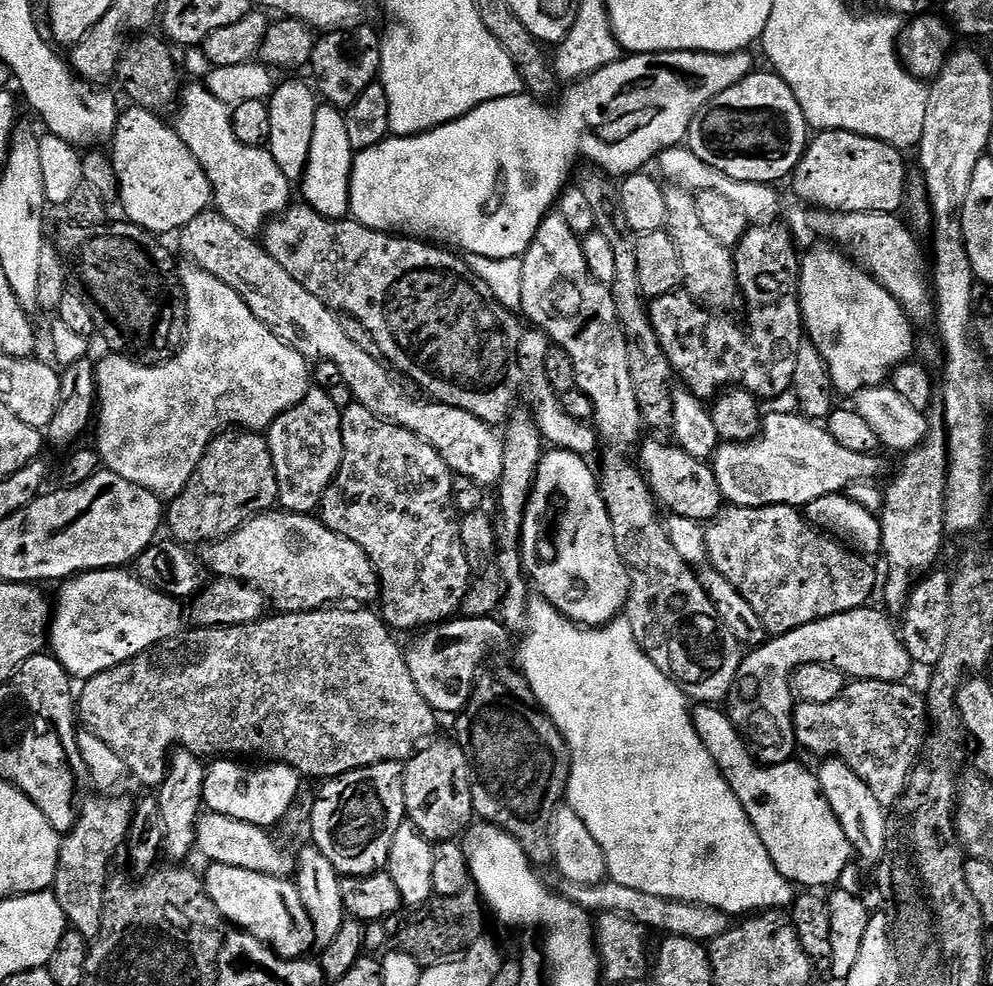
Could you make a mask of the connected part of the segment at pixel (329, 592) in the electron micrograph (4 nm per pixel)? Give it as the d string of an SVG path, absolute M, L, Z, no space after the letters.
M273 511L271 514L255 516L221 540L214 540L203 549L202 564L213 577L221 580L239 580L255 588L270 601L277 613L312 612L325 606L368 606L380 594L380 579L366 558L366 550L350 538L334 534L315 515L298 512Z

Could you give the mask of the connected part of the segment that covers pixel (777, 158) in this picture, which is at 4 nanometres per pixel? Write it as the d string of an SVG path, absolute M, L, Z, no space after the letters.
M771 70L753 71L751 76L742 78L730 90L722 90L690 122L688 127L687 148L692 151L706 166L714 166L726 178L738 182L754 182L755 184L775 185L775 180L791 177L795 172L798 162L804 156L804 149L808 147L810 139L810 125L802 106L794 98L790 86L781 76Z

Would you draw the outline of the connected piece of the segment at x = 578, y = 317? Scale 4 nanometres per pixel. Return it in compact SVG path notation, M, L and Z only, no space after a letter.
M549 214L544 217L543 222L538 226L538 230L534 234L534 238L532 239L532 244L527 250L525 250L522 259L520 260L520 265L522 266L522 296L520 298L520 308L522 309L522 316L525 321L533 329L539 330L544 333L545 336L548 337L549 341L555 347L561 348L562 351L568 355L570 358L570 362L574 366L574 374L576 375L576 388L579 391L582 391L586 394L586 398L590 400L592 403L592 420L594 421L594 427L596 430L596 434L599 440L599 443L602 445L602 452L604 448L604 469L599 469L598 472L598 487L600 489L600 496L604 500L604 505L606 506L606 510L610 514L610 526L614 530L614 542L616 543L616 549L618 550L618 554L622 558L622 562L624 563L624 568L628 571L628 603L626 605L626 619L630 622L630 630L634 630L634 638L638 642L638 646L642 648L647 656L654 662L654 666L658 666L658 670L662 670L663 672L669 672L671 679L675 680L678 687L684 691L685 696L688 697L689 701L695 702L696 704L707 704L709 706L720 706L727 701L728 695L730 694L730 690L734 686L734 678L738 674L738 666L740 665L742 659L742 646L740 643L735 640L731 636L726 629L724 629L720 625L720 619L716 616L716 611L714 610L714 606L712 605L712 600L706 594L704 587L700 585L700 579L697 576L697 573L693 571L693 569L687 564L687 562L682 558L682 554L678 554L678 550L674 550L674 546L670 542L668 538L668 533L664 531L664 526L661 520L661 517L656 517L656 512L658 513L658 505L656 503L656 497L652 495L652 492L648 488L648 484L644 481L644 473L640 471L639 467L634 463L633 457L632 460L628 455L635 453L637 451L638 445L641 443L642 435L640 436L640 428L642 429L642 421L640 419L640 411L638 410L638 398L634 398L634 385L630 382L630 369L628 363L626 363L626 338L622 338L622 330L618 326L618 314L614 314L614 298L612 297L612 289L607 284L600 284L598 281L593 279L591 275L588 273L588 267L586 266L586 260L584 255L582 254L582 240L581 237L576 236L572 230L568 226L566 226L565 220L560 217L559 214Z

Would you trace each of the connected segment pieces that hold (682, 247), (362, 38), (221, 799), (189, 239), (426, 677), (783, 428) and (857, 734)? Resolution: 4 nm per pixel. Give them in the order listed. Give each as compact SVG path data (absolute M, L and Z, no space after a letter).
M669 187L664 193L664 205L668 222L666 231L674 242L674 250L678 250L678 262L682 277L682 288L697 304L709 310L732 308L738 300L736 283L736 257L733 249L714 242L710 234L698 222L696 197L684 188Z
M368 26L341 28L339 32L325 32L313 43L310 72L316 75L318 92L333 108L347 110L366 90L366 86L377 83L380 74L381 37L375 36Z
M216 758L207 765L203 807L235 820L250 822L259 828L275 829L275 824L283 816L285 819L297 803L296 795L300 792L302 777L294 769L279 762L268 762L260 766L264 768L247 768L244 764L247 763L236 758Z
M209 210L198 214L198 218L194 218L194 222L190 222L185 228L180 229L178 239L180 239L181 250L192 259L189 261L195 267L214 278L218 278L226 286L230 286L230 290L238 293L242 302L246 302L246 306L250 306L254 318L258 318L258 322L262 322L262 326L269 328L286 346L290 346L295 352L302 354L309 362L316 362L320 359L334 362L340 371L343 387L348 387L352 391L351 399L355 403L366 406L366 410L370 410L387 424L410 430L419 440L434 446L434 450L438 450L438 454L444 459L448 469L456 476L465 476L473 484L479 486L499 485L502 474L502 458L504 457L504 441L497 433L496 436L492 433L495 432L493 425L484 424L474 414L470 414L466 410L451 408L439 402L415 404L402 389L396 388L395 382L388 377L389 369L371 351L368 353L366 350L368 348L363 343L356 343L350 338L350 334L346 334L344 320L337 313L327 308L318 298L314 298L314 294L310 294L310 290L306 290L298 282L294 282L294 278L290 278L290 274L286 274L286 270L282 266L278 266L278 262L274 262L274 258L270 258L253 237L246 235L234 226L230 226L230 222L226 222L226 218L221 212Z
M492 616L453 618L421 631L417 635L420 637L406 648L410 678L414 678L418 694L422 694L422 698L426 698L437 713L459 714L472 696L472 689L476 687L476 681L485 667L484 659L488 651L505 632L503 623Z
M772 412L763 417L760 435L746 444L721 443L716 449L710 467L716 475L721 497L729 505L737 508L765 508L771 504L788 504L791 508L800 508L818 498L826 498L851 489L853 484L879 481L884 472L884 464L879 455L854 454L834 442L827 427L813 422L803 415L792 412Z
M857 680L845 683L844 689L834 698L834 702L795 705L792 721L796 727L796 742L801 749L813 752L819 758L835 758L866 782L874 798L882 805L891 806L900 799L912 769L916 767L922 750L922 737L929 731L928 705L925 697L911 688L911 683L878 682L877 680Z

